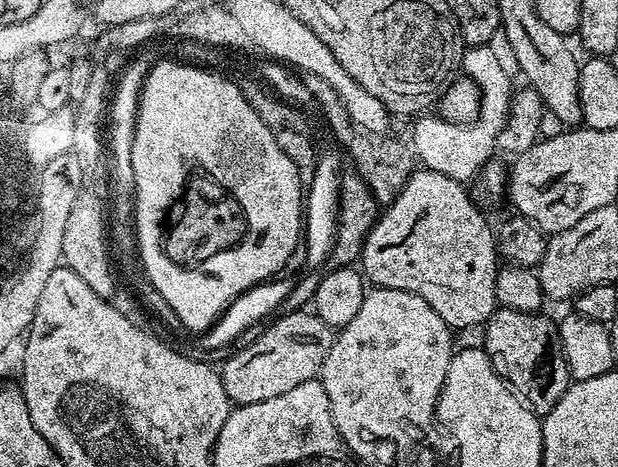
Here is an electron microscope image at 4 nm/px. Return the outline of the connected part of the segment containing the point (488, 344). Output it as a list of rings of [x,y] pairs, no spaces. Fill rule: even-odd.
[[[498,306],[485,325],[484,348],[498,375],[535,412],[550,412],[572,383],[562,353],[557,323],[553,319],[550,321],[546,314],[508,310]]]

